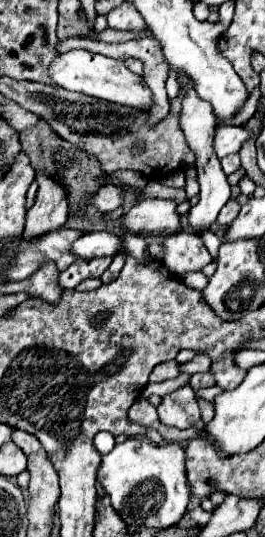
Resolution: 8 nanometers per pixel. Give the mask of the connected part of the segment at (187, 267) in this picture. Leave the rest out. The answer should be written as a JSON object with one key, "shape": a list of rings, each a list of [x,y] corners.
{"shape":[[[188,232],[170,234],[162,240],[162,248],[164,248],[162,262],[176,276],[202,270],[206,264],[212,262],[212,256],[198,234]]]}

